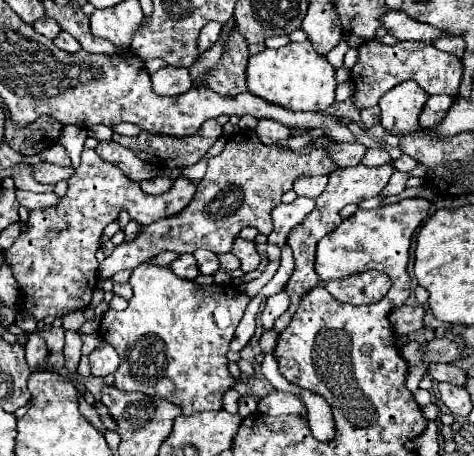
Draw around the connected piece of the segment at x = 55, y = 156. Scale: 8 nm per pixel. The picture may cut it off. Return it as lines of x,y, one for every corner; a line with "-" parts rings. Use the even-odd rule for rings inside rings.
57,143
57,145
51,145
47,149
43,149
41,153
41,159
47,161
47,163
53,163
53,165
59,165
59,167
69,167
71,165
71,159
67,157
65,149

